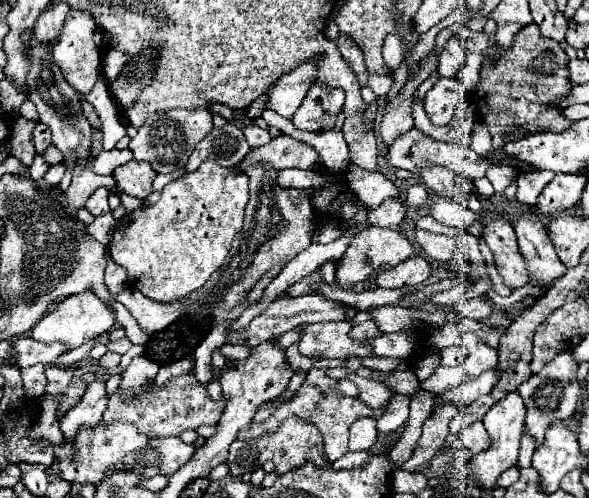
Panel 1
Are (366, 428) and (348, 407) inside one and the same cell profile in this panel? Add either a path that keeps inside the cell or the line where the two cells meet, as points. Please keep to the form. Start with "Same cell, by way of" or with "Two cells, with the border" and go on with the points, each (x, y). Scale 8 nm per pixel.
Two cells, with the border (349, 450), (348, 441), (350, 427), (356, 421), (358, 421), (358, 419), (374, 418), (377, 420)

